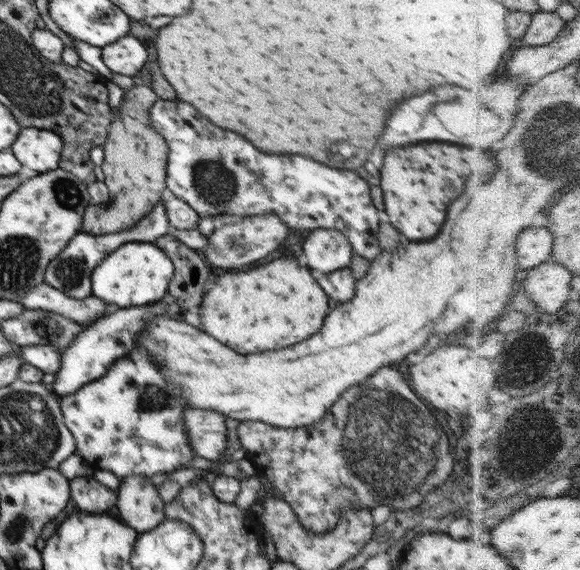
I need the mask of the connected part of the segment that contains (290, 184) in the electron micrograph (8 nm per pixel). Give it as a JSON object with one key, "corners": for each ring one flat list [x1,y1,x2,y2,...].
{"corners":[[159,99,150,107,151,129,157,130,168,143,169,155,166,169,166,187,173,195,190,205,201,216,263,215,274,213,289,227,295,229,338,229,348,237,357,253,369,261,378,259,381,248,377,241,379,213,371,203,369,185,353,171,339,171,325,167,301,155,269,155,255,149,245,137,219,129,201,117,189,103]]}

